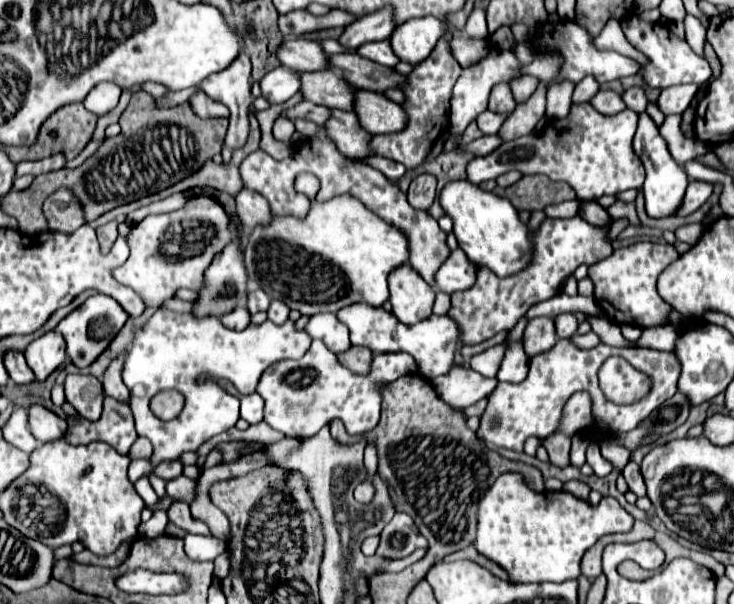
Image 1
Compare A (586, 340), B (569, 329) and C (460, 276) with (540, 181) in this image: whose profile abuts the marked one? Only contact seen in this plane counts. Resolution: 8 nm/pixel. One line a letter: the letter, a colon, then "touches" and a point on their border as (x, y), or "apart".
A: apart
B: apart
C: apart

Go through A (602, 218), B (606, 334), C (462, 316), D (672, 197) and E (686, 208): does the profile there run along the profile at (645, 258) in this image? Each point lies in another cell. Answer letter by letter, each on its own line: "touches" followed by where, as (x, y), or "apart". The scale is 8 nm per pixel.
A: apart
B: touches (611, 321)
C: touches (601, 259)
D: apart
E: apart

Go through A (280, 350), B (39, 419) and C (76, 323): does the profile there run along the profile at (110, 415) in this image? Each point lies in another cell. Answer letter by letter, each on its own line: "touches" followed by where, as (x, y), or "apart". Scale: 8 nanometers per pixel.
A: touches (133, 420)
B: touches (69, 428)
C: apart

